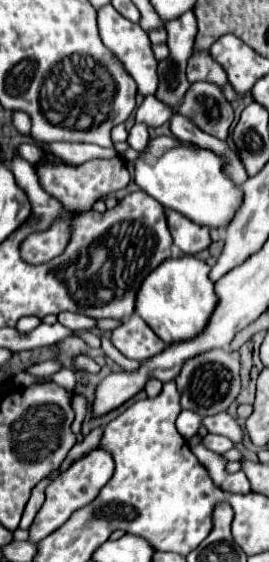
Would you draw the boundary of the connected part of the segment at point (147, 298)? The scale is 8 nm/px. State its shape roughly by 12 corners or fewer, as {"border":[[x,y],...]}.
{"border":[[167,259],[135,311],[167,345],[205,331],[219,303],[211,267]]}

